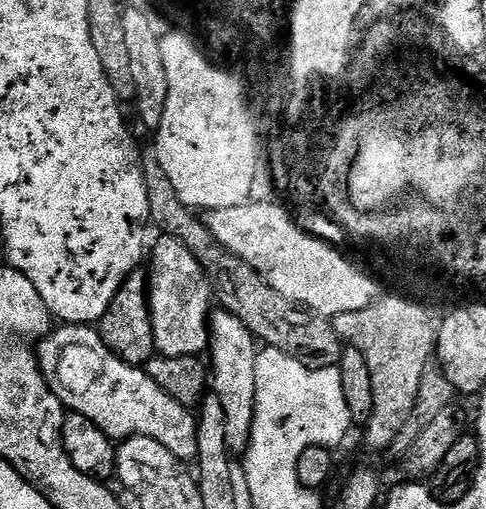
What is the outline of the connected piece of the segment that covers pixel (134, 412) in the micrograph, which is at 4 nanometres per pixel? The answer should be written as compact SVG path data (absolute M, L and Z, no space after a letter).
M81 323L58 325L36 347L38 368L44 373L52 393L67 412L75 411L92 421L109 439L121 441L133 435L152 437L183 461L198 457L198 421L191 408L180 405L145 369L128 365L100 337L97 329Z

